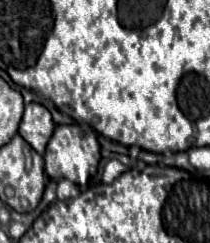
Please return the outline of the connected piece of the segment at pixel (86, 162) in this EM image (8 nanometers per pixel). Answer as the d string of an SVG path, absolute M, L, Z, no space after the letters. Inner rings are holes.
M77 123L73 125L57 125L45 151L45 173L51 179L71 179L78 186L85 186L97 173L97 165L101 161L99 143L91 129L81 127Z

